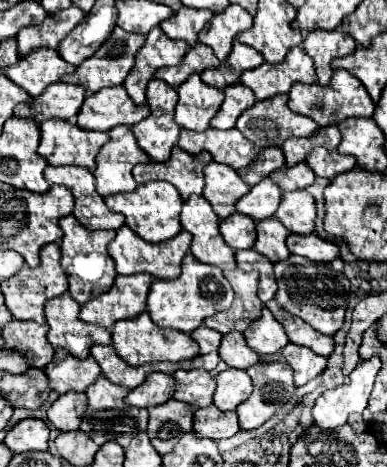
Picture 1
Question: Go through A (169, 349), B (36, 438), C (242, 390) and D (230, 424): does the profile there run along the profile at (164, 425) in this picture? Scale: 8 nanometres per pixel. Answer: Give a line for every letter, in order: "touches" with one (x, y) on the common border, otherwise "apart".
A: apart
B: apart
C: apart
D: touches (192, 420)

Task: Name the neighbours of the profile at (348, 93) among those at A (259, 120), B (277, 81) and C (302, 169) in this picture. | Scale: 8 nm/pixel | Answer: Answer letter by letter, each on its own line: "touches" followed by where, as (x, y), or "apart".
A: touches (299, 113)
B: touches (301, 82)
C: apart

